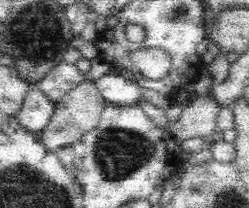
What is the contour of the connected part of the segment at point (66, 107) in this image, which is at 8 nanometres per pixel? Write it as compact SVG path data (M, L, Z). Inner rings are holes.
M91 80L83 81L59 102L55 103L55 113L43 131L37 134L37 139L47 152L57 152L59 149L73 145L85 133L95 129L105 109L106 102L99 96L95 83Z

